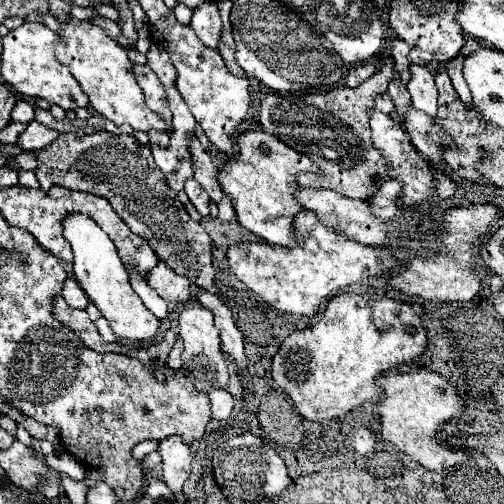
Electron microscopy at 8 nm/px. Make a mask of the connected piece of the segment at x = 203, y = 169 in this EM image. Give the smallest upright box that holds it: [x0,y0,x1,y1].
[190,138,224,202]

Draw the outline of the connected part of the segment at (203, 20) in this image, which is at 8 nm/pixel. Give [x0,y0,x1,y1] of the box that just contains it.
[190,2,222,48]

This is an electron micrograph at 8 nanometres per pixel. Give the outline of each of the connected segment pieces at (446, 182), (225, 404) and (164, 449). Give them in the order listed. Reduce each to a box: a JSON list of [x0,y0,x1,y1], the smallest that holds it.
[[434,170,456,198],[208,389,235,420],[160,436,192,484]]

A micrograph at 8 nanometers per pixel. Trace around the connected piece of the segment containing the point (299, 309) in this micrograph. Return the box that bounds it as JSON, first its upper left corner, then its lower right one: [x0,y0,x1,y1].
[228,210,400,316]

